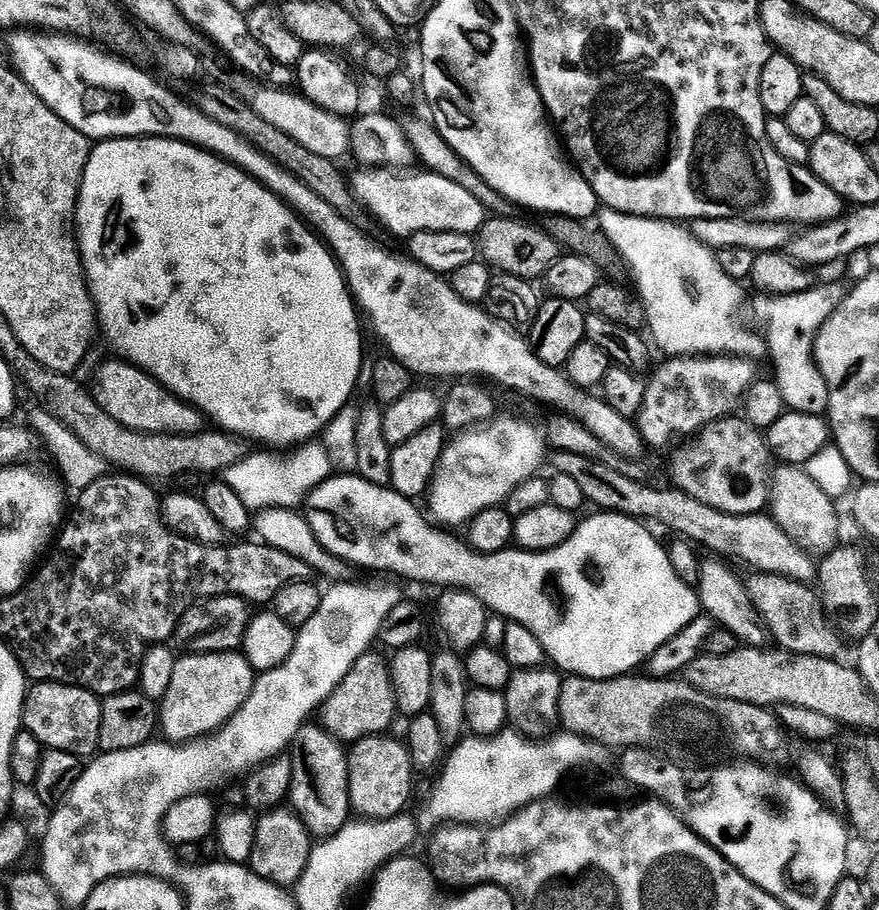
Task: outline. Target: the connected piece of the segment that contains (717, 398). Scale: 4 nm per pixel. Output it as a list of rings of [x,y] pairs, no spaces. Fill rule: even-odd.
[[[721,355],[681,356],[665,359],[665,364],[657,370],[644,389],[644,401],[638,417],[638,431],[643,443],[649,449],[662,448],[671,445],[675,436],[688,438],[716,420],[722,420],[733,415],[732,407],[737,407],[738,401],[754,383],[752,376],[753,363],[746,358],[723,358]]]

